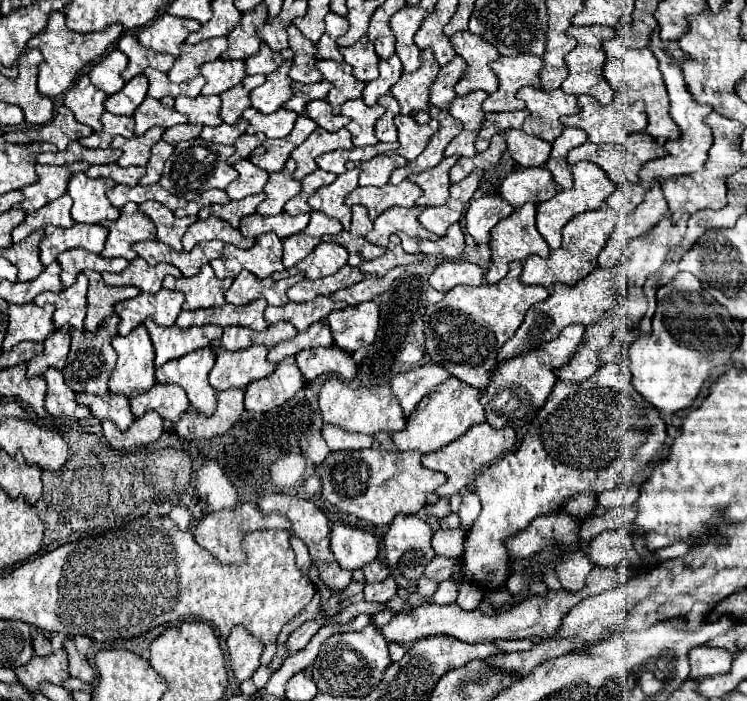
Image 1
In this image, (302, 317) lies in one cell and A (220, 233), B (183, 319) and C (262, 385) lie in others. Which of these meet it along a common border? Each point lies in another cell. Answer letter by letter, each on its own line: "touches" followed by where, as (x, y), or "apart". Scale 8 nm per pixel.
A: apart
B: touches (264, 316)
C: apart

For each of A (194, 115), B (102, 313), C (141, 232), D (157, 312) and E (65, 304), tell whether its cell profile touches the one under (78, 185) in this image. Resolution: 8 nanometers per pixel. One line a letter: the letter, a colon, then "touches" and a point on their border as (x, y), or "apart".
A: apart
B: apart
C: touches (114, 219)
D: apart
E: apart

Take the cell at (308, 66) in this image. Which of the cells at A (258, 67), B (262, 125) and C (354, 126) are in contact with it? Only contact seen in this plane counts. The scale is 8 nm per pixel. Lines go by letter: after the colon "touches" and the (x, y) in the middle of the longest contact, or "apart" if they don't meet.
A: touches (293, 52)
B: apart
C: apart

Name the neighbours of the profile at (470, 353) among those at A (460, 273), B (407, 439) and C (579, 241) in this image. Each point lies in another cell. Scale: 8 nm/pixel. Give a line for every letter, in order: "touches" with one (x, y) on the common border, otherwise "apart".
A: touches (463, 284)
B: touches (466, 382)
C: touches (528, 285)

